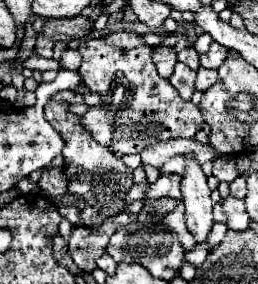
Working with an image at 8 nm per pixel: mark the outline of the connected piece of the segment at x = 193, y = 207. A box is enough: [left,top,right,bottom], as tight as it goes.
[181,156,213,244]

